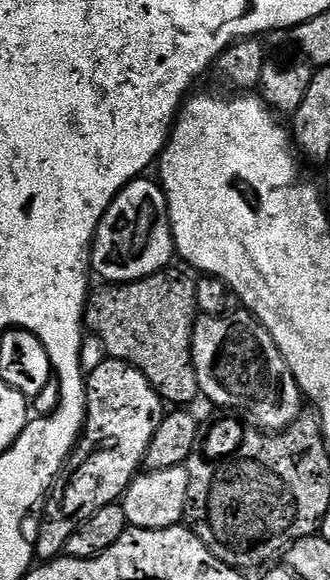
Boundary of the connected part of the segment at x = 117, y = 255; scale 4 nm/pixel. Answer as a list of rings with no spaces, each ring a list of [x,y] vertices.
[[[139,179],[130,181],[112,199],[106,208],[106,214],[100,219],[97,231],[94,232],[92,246],[92,269],[98,273],[106,283],[125,283],[139,281],[151,277],[154,273],[163,272],[170,261],[170,256],[175,256],[174,236],[170,230],[170,212],[166,206],[166,192],[162,190],[157,180],[146,181]]]

